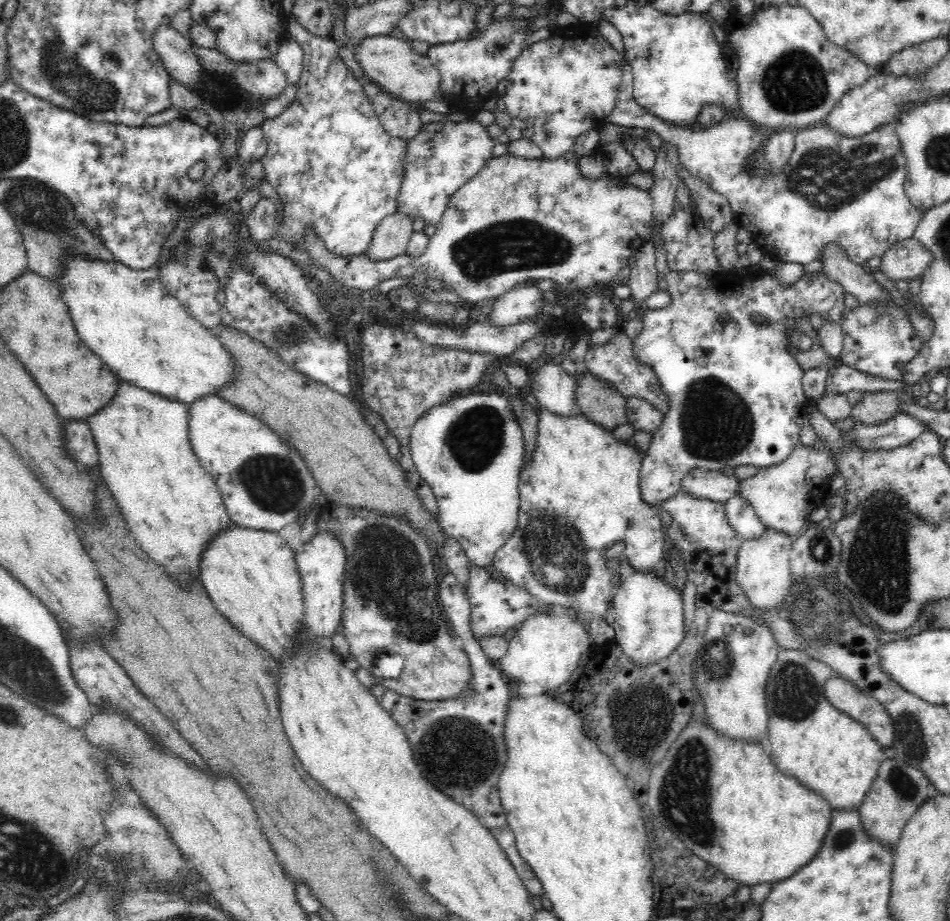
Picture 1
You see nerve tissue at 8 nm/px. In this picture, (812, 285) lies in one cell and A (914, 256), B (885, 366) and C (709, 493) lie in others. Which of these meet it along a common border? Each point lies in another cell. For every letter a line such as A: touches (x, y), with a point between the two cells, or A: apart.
A: apart
B: touches (842, 317)
C: touches (696, 468)

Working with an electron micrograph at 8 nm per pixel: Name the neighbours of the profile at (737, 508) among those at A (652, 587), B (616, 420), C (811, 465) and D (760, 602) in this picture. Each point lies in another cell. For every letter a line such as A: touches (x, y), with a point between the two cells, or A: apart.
A: apart
B: apart
C: touches (753, 510)
D: touches (756, 538)

